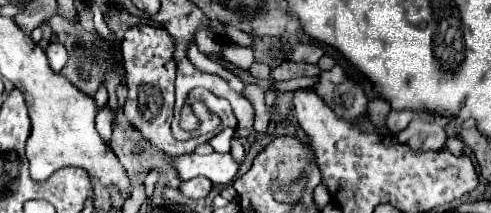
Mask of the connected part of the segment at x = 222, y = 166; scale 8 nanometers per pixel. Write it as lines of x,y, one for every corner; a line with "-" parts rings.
212,152
208,156
182,154
182,156
172,158
172,162
182,180
188,180
194,176
206,176
218,186
230,184
240,168
240,162
236,162
230,152
226,152
226,154

